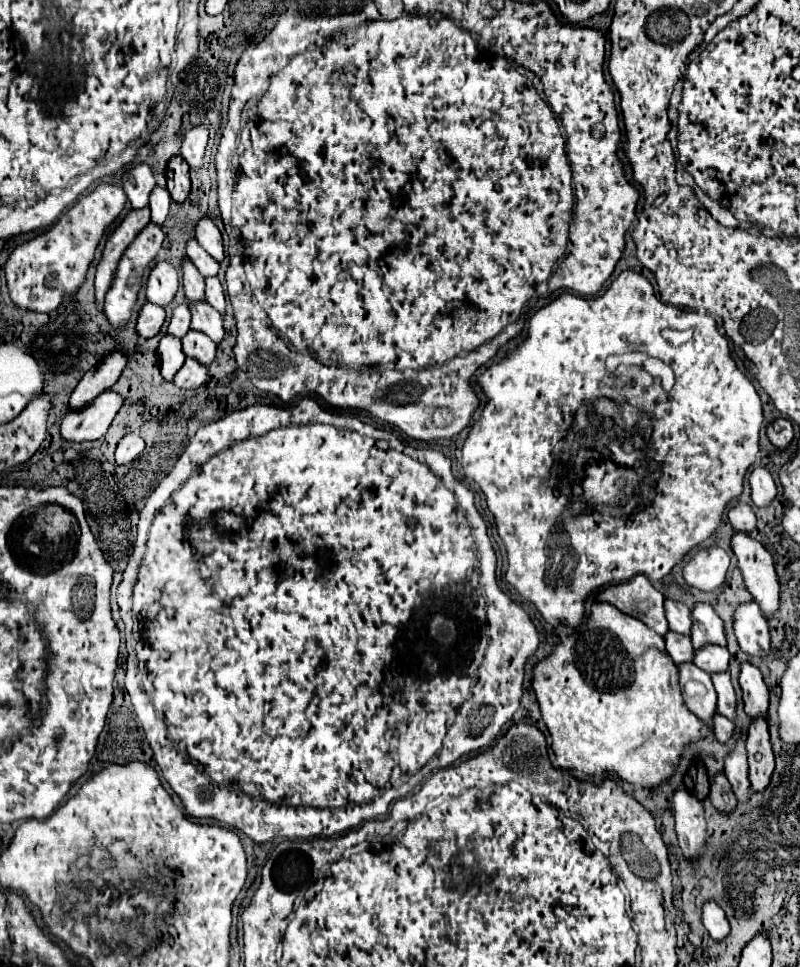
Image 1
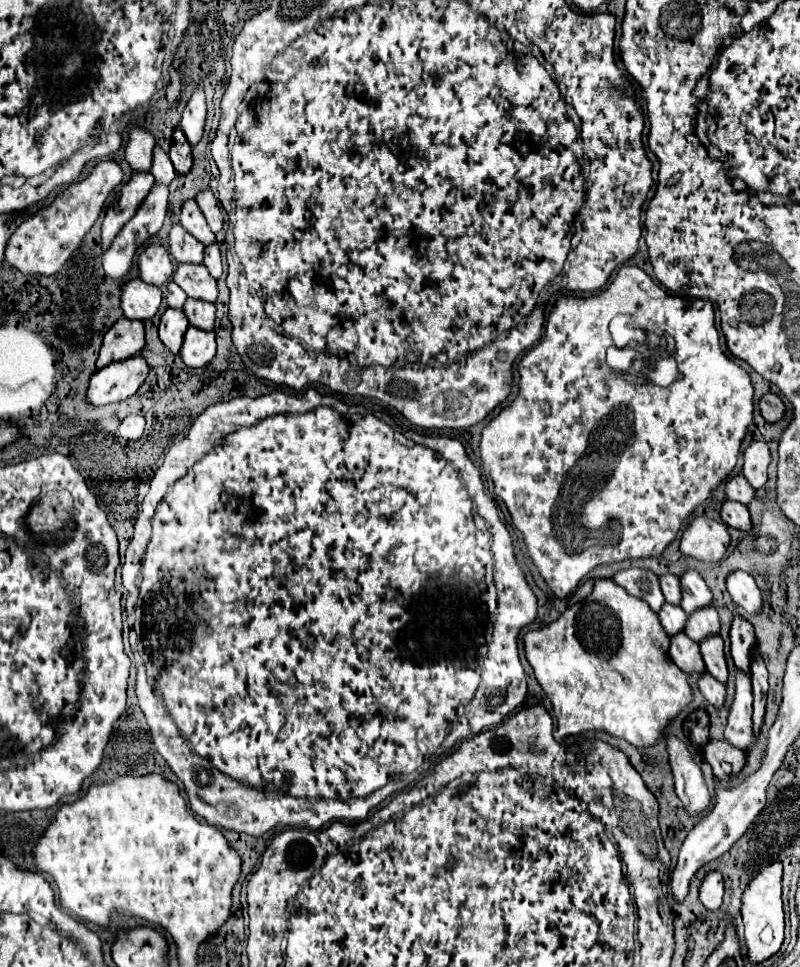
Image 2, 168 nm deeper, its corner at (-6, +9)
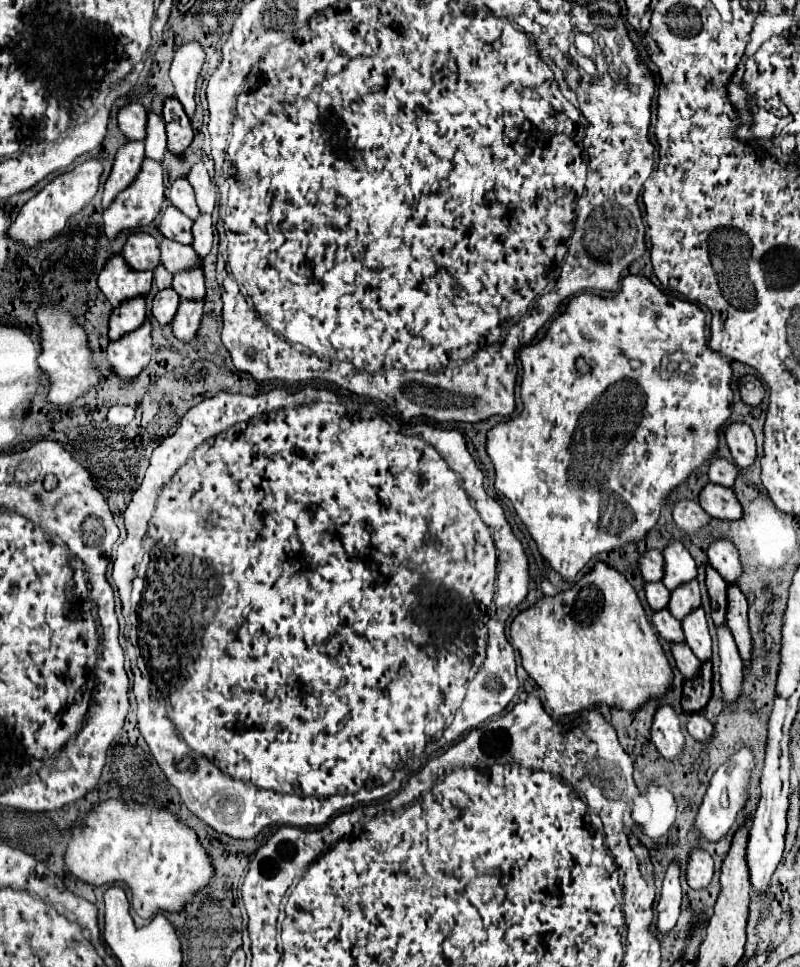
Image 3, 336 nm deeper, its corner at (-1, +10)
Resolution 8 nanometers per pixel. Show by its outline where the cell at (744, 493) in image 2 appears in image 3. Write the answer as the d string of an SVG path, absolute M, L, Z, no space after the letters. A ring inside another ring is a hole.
M715 456L715 458L711 458L711 462L709 462L707 474L709 474L709 480L711 480L711 482L723 484L723 486L731 488L733 482L735 482L735 478L737 478L737 468L735 468L735 464L731 464L727 458Z

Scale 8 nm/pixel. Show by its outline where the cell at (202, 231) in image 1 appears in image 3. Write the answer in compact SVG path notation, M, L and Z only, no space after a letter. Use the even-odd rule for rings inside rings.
M197 162L191 172L187 174L187 180L191 182L191 186L195 188L195 196L197 196L197 206L201 212L213 212L215 200L217 200L217 192L215 192L215 184L211 182L207 168L203 162Z

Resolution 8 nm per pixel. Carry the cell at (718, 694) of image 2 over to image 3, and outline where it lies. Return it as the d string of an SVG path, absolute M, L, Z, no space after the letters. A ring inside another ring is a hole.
M669 644L669 646L671 646L671 654L681 674L685 678L695 678L699 674L701 664L699 660L695 660L695 654L691 652L691 648L687 648L687 644Z

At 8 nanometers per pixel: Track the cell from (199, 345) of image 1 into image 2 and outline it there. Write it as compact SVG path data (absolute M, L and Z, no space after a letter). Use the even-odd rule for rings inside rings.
M188 299L184 305L184 313L190 321L190 325L196 325L196 329L208 329L214 331L214 319L216 319L216 307L206 301Z

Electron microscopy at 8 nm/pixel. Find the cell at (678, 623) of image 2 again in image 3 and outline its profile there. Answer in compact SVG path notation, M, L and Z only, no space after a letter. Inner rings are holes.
M645 582L645 596L647 596L647 602L653 610L667 608L667 604L669 604L669 592L663 586L663 582L659 582L659 584Z

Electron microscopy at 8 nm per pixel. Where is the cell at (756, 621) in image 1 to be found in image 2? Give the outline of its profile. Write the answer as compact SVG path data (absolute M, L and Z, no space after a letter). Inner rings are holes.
M734 571L728 575L728 593L732 595L732 601L744 609L750 615L756 615L762 611L762 595L752 575L744 571Z

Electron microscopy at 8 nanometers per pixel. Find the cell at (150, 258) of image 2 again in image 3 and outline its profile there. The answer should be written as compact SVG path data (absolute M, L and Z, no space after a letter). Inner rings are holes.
M143 230L129 232L123 246L123 256L135 270L155 270L155 266L161 262L157 240Z

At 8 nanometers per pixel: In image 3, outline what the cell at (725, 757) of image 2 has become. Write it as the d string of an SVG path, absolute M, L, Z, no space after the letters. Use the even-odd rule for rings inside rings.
M693 712L689 716L689 722L687 722L687 732L695 738L695 740L709 740L711 734L713 734L713 724L705 718L703 712Z

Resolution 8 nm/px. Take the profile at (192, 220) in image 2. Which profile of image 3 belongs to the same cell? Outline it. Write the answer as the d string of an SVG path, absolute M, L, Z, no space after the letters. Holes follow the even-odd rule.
M177 178L171 184L169 200L171 200L171 204L175 204L175 208L179 208L191 220L195 220L199 216L199 208L197 208L197 202L195 202L195 192L193 192L191 184L187 182L187 178Z

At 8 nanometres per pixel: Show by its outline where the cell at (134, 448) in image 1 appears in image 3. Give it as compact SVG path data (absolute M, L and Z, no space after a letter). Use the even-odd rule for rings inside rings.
M115 404L109 408L107 412L107 420L115 426L125 426L129 424L131 420L135 418L135 410L131 406L125 406L125 404Z

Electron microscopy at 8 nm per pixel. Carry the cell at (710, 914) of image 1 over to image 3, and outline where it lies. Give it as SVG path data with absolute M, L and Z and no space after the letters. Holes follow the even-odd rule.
M691 850L685 880L693 890L707 888L713 878L713 858L707 850Z

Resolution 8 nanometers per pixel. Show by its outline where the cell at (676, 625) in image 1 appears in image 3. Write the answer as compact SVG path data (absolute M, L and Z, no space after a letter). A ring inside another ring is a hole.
M647 550L639 558L639 570L647 582L657 582L663 578L663 554L659 550Z

